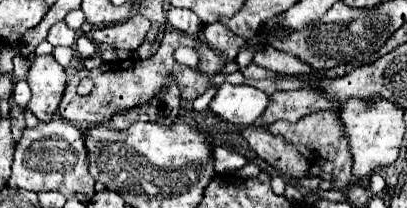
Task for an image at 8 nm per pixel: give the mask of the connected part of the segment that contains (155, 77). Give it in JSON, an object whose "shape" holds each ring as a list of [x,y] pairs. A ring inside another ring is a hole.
{"shape":[[[177,30],[173,32],[167,32],[163,36],[163,42],[159,46],[159,50],[147,58],[147,60],[115,60],[115,62],[105,62],[103,66],[99,68],[93,68],[93,70],[79,70],[67,84],[65,88],[65,94],[61,98],[61,104],[59,104],[59,114],[65,118],[65,120],[71,120],[75,124],[95,124],[95,122],[107,122],[111,120],[111,114],[113,112],[119,112],[119,110],[127,110],[131,106],[139,106],[143,102],[149,102],[151,96],[155,96],[161,86],[163,86],[163,78],[167,78],[169,74],[175,74],[177,78],[177,84],[181,88],[181,98],[185,100],[195,100],[197,96],[201,96],[207,88],[209,88],[209,76],[219,72],[219,68],[225,64],[225,58],[221,54],[217,54],[207,42],[199,42],[187,34],[181,34]],[[177,46],[191,46],[199,52],[199,72],[175,62],[173,58],[173,52]],[[83,78],[91,78],[95,82],[91,94],[87,96],[81,96],[77,94],[77,86]]]}

